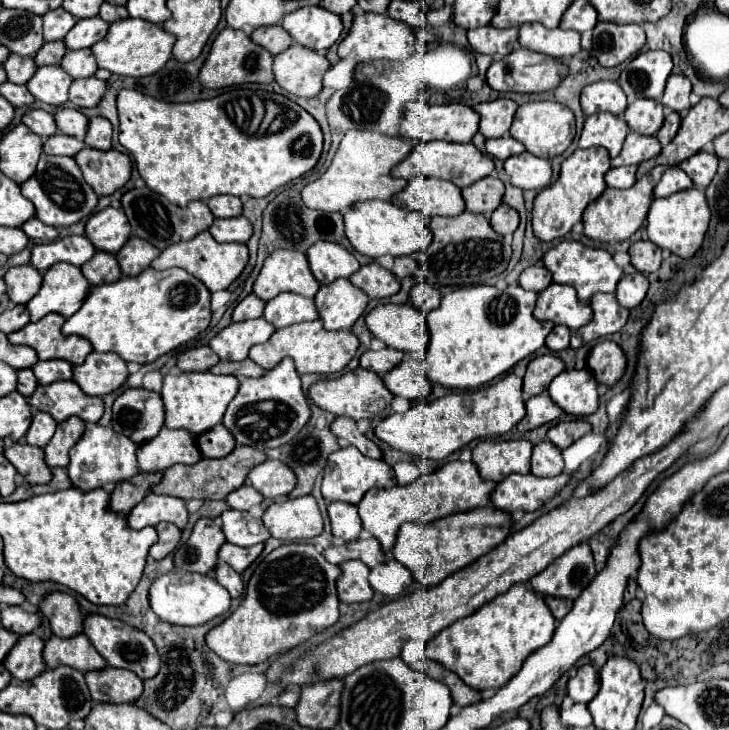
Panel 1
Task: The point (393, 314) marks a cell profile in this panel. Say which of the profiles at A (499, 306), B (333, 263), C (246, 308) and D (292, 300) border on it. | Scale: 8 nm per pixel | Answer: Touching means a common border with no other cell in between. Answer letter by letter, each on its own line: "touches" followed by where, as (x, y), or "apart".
A: touches (428, 341)
B: apart
C: apart
D: apart

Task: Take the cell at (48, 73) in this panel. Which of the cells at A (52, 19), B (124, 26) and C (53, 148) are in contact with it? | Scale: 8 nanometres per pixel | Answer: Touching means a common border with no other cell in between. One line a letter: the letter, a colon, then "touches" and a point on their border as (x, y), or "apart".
A: apart
B: apart
C: apart

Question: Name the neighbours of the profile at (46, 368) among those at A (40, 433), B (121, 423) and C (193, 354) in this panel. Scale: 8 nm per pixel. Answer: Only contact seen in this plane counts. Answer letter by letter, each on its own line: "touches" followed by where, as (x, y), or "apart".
A: apart
B: apart
C: apart

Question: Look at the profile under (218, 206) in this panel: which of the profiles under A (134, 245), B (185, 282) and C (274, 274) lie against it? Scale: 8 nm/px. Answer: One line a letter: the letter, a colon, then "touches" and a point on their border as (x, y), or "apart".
A: apart
B: apart
C: apart

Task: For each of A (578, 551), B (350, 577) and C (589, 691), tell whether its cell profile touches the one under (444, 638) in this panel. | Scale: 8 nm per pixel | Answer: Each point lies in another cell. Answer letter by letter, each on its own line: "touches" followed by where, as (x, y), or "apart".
A: touches (535, 591)
B: apart
C: apart

